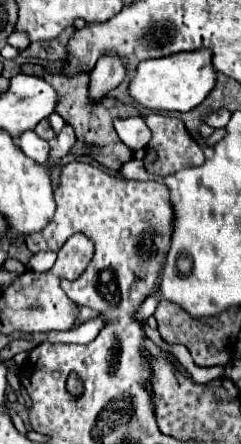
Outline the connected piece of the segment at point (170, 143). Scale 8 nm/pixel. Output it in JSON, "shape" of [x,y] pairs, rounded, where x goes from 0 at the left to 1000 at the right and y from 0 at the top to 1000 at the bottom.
{"shape":[[[622,255],[598,273],[631,295],[631,313],[598,349],[598,376],[614,390],[689,399],[763,372],[838,372],[855,363],[838,331],[788,309],[755,268]]]}

